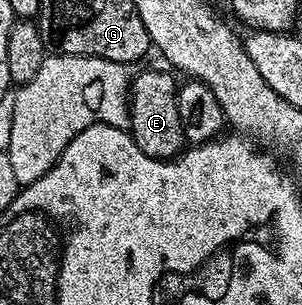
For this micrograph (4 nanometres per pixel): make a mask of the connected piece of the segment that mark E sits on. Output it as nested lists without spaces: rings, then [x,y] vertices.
[[[169,70],[166,71],[142,71],[136,75],[130,93],[128,130],[136,145],[140,145],[148,157],[174,161],[182,154],[187,142],[178,108],[179,84],[174,83],[175,76]]]

